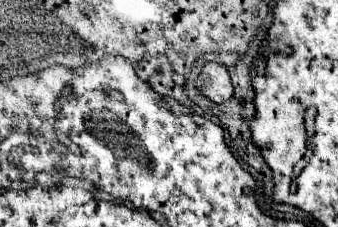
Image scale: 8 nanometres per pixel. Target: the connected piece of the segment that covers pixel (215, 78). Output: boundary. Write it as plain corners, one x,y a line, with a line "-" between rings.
208,63
198,77
198,89
214,103
224,103
226,99
230,99
232,81
230,81
226,67
222,67
218,63

